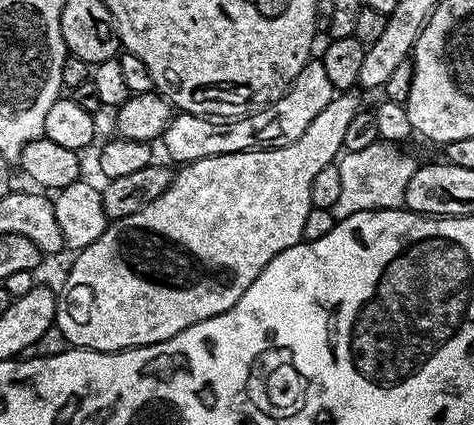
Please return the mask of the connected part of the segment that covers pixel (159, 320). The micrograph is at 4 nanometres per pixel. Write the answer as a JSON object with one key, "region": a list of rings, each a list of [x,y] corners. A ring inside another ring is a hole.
{"region":[[[355,91],[336,92],[329,107],[325,107],[325,111],[321,111],[321,115],[317,115],[317,119],[313,119],[313,123],[309,123],[309,127],[305,127],[305,135],[301,135],[301,139],[297,139],[285,147],[247,149],[243,153],[206,157],[200,161],[184,164],[180,168],[183,170],[179,169],[174,174],[174,181],[168,189],[159,198],[153,199],[149,203],[149,207],[120,221],[111,221],[105,232],[96,241],[89,243],[89,247],[78,250],[74,254],[75,262],[72,263],[71,270],[68,271],[67,278],[63,281],[63,290],[61,288],[58,290],[54,328],[59,329],[61,335],[65,335],[68,346],[77,349],[96,349],[102,353],[120,353],[122,349],[139,349],[142,345],[152,345],[161,343],[165,339],[173,339],[173,335],[185,331],[185,327],[189,327],[193,323],[201,323],[205,319],[213,319],[213,315],[221,315],[225,311],[229,311],[229,307],[233,307],[233,303],[237,303],[237,299],[241,299],[241,295],[245,295],[249,283],[253,283],[253,279],[257,279],[257,275],[261,275],[261,271],[273,258],[281,255],[281,251],[285,251],[303,240],[305,218],[309,216],[309,211],[312,209],[309,187],[313,187],[313,179],[320,173],[321,167],[332,164],[344,152],[345,131],[353,119],[353,115],[361,112],[357,94],[358,92]]]}

